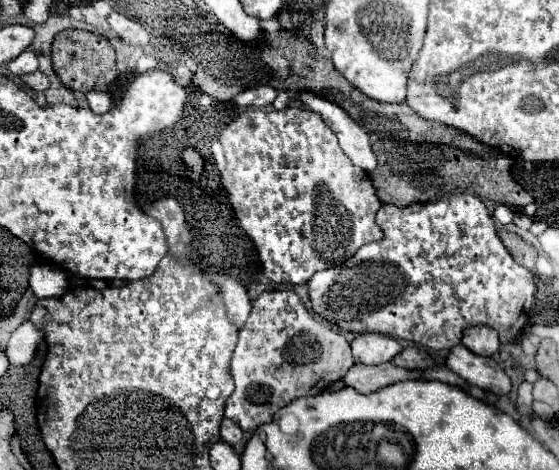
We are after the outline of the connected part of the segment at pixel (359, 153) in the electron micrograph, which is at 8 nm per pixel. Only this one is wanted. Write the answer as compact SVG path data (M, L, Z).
M302 92L300 98L310 110L318 112L324 118L324 122L330 126L330 130L338 136L340 148L344 150L344 154L350 156L350 160L356 166L360 166L364 172L372 174L378 164L376 164L376 156L370 148L368 134L336 104L324 100L320 96L308 94L308 92Z

